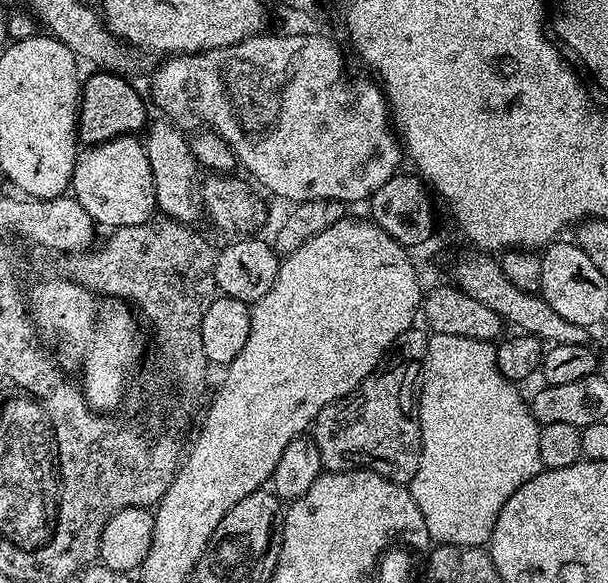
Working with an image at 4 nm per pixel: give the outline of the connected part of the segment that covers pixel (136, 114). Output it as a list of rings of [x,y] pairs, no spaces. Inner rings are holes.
[[[95,71],[91,78],[84,80],[79,95],[79,115],[77,118],[77,137],[84,146],[100,145],[118,137],[130,137],[146,130],[149,124],[147,117],[148,102],[126,81],[122,72]]]

